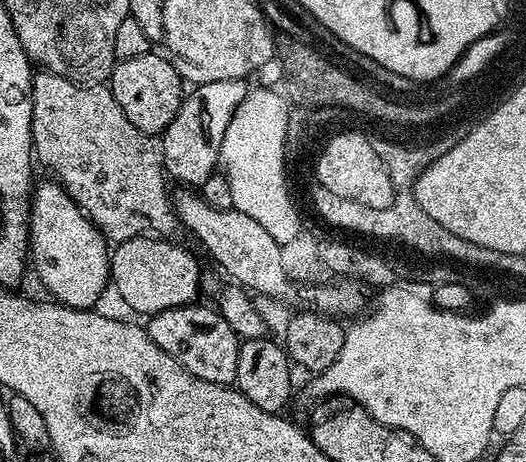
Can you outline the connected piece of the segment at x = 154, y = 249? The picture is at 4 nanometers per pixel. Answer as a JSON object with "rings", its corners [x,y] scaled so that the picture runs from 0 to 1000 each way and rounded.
{"rings":[[[266,509],[213,537],[207,591],[230,647],[253,673],[289,686],[317,669],[357,665],[382,630],[382,569],[321,513]]]}

